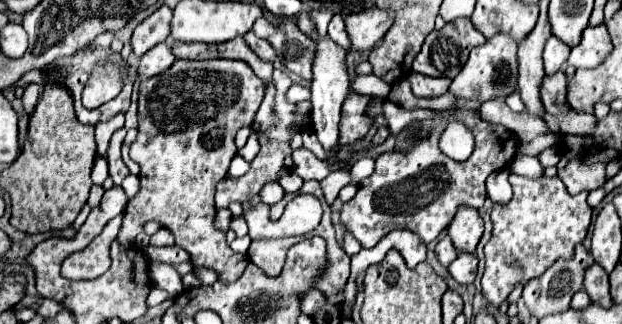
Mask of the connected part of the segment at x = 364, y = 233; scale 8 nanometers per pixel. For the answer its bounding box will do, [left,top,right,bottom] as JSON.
[341,107,519,248]

